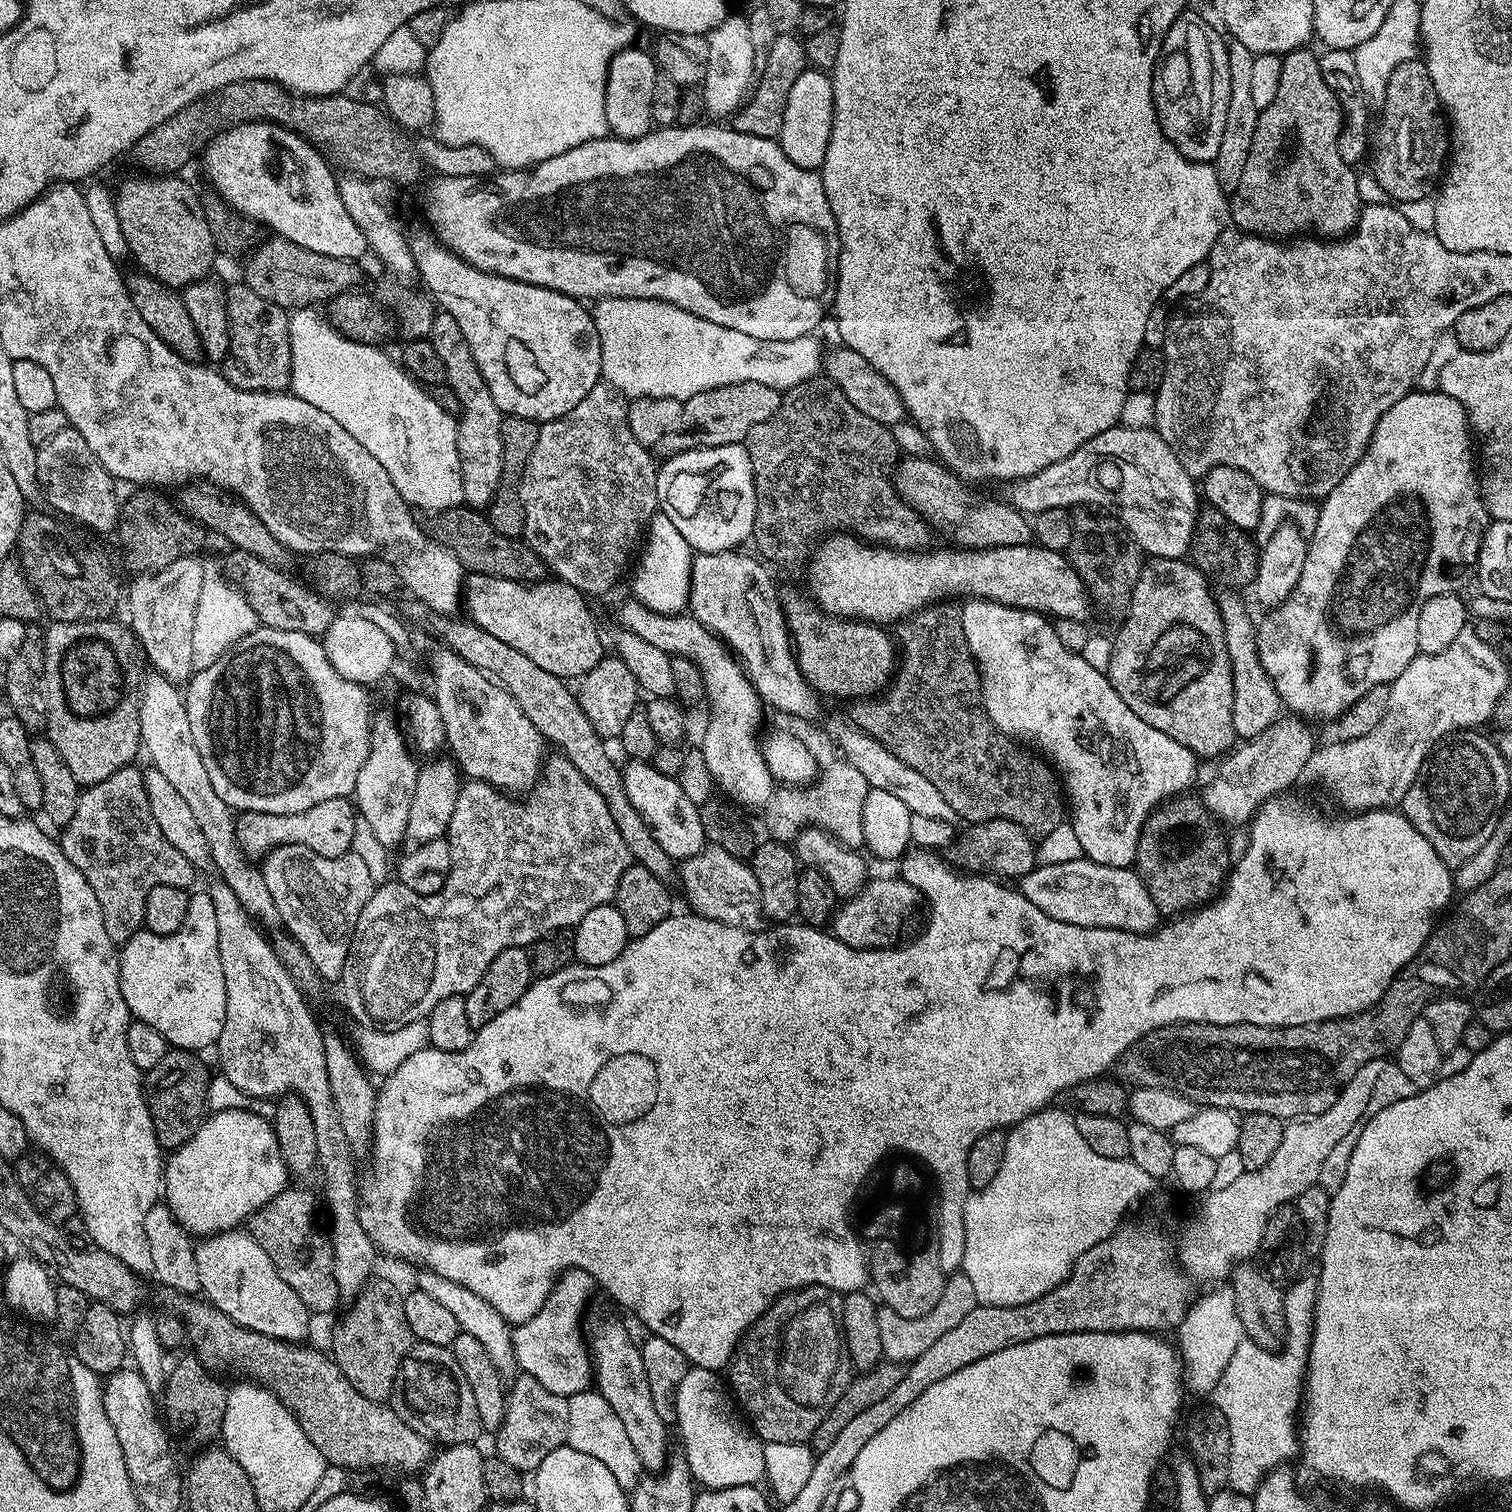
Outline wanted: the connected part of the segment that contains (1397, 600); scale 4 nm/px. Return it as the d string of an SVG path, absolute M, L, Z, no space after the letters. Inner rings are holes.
M1423 390L1407 392L1405 396L1398 398L1398 402L1394 402L1394 406L1390 406L1390 410L1386 410L1382 414L1382 418L1378 422L1378 426L1372 435L1372 441L1369 442L1368 449L1364 451L1362 458L1352 467L1350 474L1346 474L1346 478L1342 478L1342 482L1338 482L1338 486L1334 486L1334 490L1332 490L1328 496L1323 497L1319 507L1320 506L1320 517L1316 520L1316 529L1313 530L1312 536L1310 532L1308 553L1306 554L1306 566L1302 566L1302 578L1298 578L1298 586L1294 586L1292 593L1288 595L1281 604L1275 605L1275 607L1269 611L1272 613L1270 613L1264 621L1259 621L1257 644L1258 654L1261 655L1264 662L1266 674L1272 679L1280 699L1283 700L1283 707L1304 718L1309 718L1308 716L1317 716L1320 720L1329 720L1329 722L1332 722L1339 718L1351 704L1358 702L1358 698L1362 698L1362 694L1366 694L1366 690L1370 690L1379 684L1391 684L1393 680L1398 678L1398 674L1402 674L1402 670L1406 670L1406 666L1410 666L1410 662L1420 652L1420 647L1418 646L1418 614L1422 614L1422 606L1424 603L1432 596L1437 596L1438 594L1446 594L1447 592L1453 594L1459 593L1461 591L1459 588L1462 587L1467 580L1471 581L1473 579L1474 565L1480 556L1480 543L1484 540L1484 532L1489 526L1490 517L1488 515L1488 505L1484 503L1484 497L1480 490L1478 464L1474 459L1474 436L1470 431L1466 410L1453 398L1453 396L1447 396L1446 393L1439 390L1434 392L1425 392Z

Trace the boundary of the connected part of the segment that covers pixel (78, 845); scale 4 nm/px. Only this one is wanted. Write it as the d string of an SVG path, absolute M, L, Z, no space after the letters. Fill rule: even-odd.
M136 766L119 768L110 778L102 778L102 782L89 784L83 789L78 798L78 806L74 810L74 818L63 825L58 843L64 856L77 870L90 882L90 890L98 898L98 906L102 906L102 918L106 926L106 934L110 934L112 943L122 946L125 942L144 928L144 915L146 914L146 894L154 890L154 886L178 886L191 889L192 883L198 875L185 857L182 856L166 840L162 830L150 812L150 802L144 788L144 773Z

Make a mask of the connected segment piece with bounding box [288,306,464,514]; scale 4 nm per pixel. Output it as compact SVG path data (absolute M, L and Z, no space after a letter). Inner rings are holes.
M319 307L295 309L288 318L288 333L292 351L292 395L310 402L310 406L318 406L318 410L330 414L346 434L354 434L354 438L382 462L382 470L390 474L390 482L394 482L398 494L402 494L413 509L425 508L429 514L435 514L464 504L454 416L436 404L425 385L412 379L397 361L396 365L383 352L383 347L363 344L342 335Z

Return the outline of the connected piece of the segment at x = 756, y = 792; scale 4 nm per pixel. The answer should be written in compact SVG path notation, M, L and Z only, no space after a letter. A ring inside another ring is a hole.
M628 598L621 606L619 627L623 631L638 634L638 638L650 642L650 646L658 646L658 650L667 652L673 658L690 658L698 670L702 670L704 696L712 703L712 721L704 732L704 741L699 741L698 747L705 755L715 787L720 792L724 791L724 796L737 805L745 804L748 808L760 809L767 806L772 801L774 781L764 761L764 749L758 736L756 740L756 731L760 728L760 719L766 713L766 708L728 645L696 621L695 616L663 616L652 612L635 598Z

